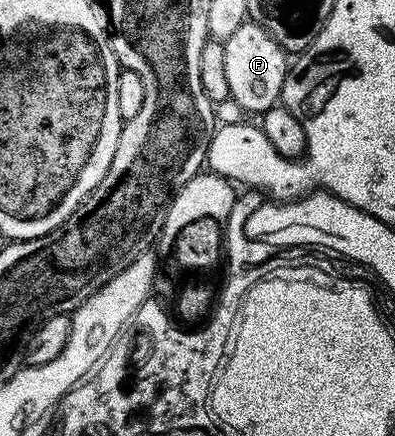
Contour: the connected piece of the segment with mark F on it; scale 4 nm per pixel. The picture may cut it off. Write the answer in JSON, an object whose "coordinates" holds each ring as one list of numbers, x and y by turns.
{"coordinates":[[251,21,241,25,232,36,225,39,223,46,231,101,248,112,266,113,281,97,288,69,287,53,262,26]]}

